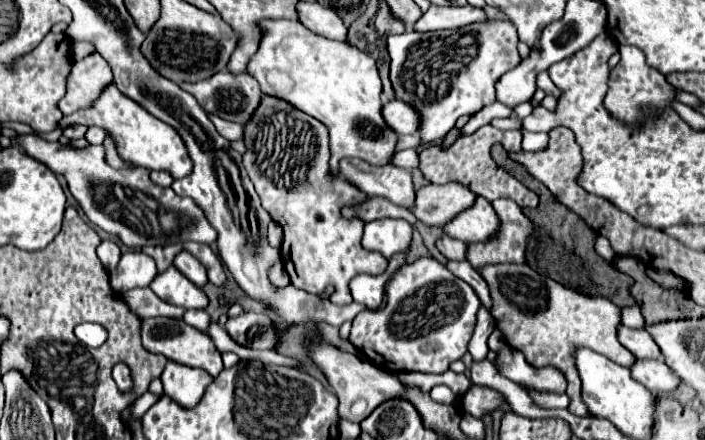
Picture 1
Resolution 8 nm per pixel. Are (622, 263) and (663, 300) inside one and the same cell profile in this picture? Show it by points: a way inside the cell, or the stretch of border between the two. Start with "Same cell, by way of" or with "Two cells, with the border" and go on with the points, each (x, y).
Same cell, by way of (642, 280)

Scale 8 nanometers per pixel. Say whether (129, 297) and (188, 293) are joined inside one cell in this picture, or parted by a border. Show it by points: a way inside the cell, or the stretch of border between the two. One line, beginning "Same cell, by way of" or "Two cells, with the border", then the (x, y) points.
Two cells, with the border (149, 286), (157, 294), (157, 297), (160, 297), (161, 299), (163, 299), (163, 301), (169, 302), (169, 305), (182, 307), (186, 310)

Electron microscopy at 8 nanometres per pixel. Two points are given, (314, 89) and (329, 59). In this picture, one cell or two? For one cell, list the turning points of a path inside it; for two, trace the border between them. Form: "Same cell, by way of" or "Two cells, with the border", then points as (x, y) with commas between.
Same cell, by way of (326, 80)

